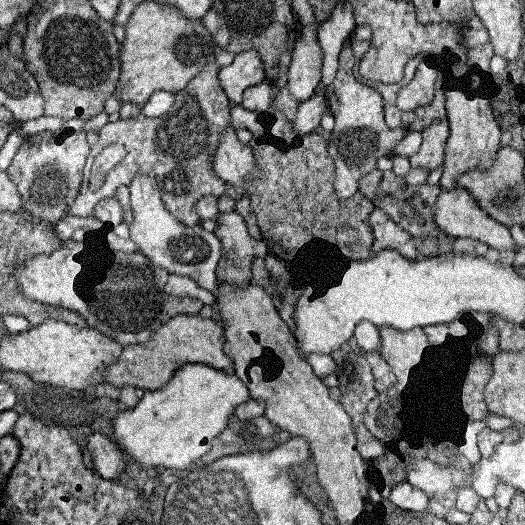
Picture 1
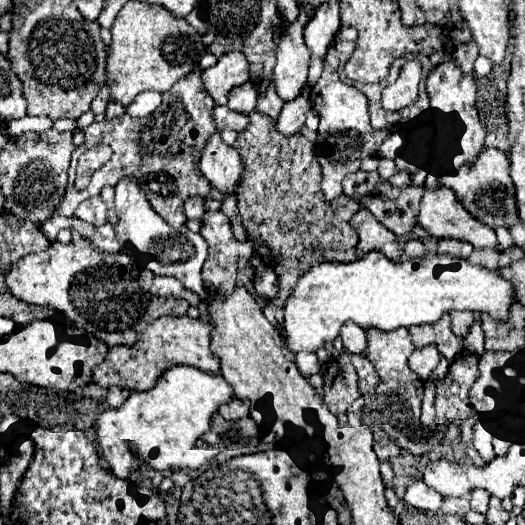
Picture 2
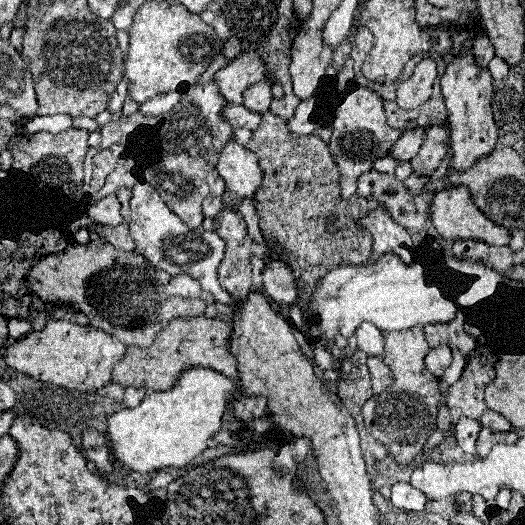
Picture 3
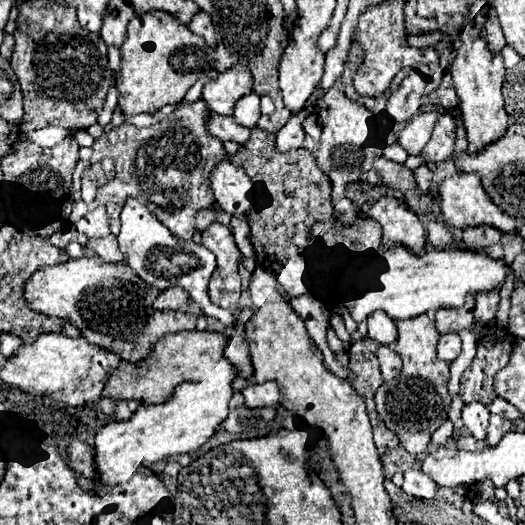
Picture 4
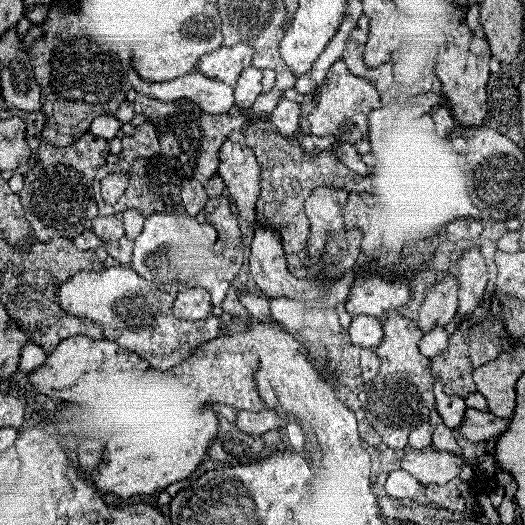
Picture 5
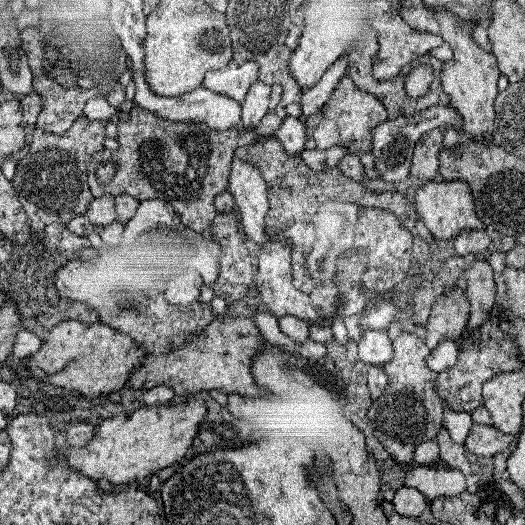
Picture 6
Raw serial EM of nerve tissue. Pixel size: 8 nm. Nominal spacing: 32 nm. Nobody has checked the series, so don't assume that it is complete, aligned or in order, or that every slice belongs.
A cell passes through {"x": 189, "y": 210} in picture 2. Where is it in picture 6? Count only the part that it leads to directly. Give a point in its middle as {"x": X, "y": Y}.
{"x": 225, "y": 203}

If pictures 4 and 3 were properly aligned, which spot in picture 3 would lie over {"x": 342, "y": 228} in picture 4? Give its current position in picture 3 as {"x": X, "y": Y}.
{"x": 331, "y": 241}

